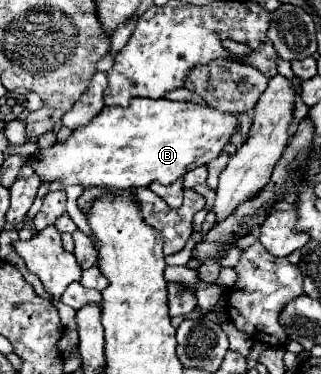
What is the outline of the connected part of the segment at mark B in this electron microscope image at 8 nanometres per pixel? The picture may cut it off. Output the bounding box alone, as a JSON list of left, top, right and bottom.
[28,98,238,188]

